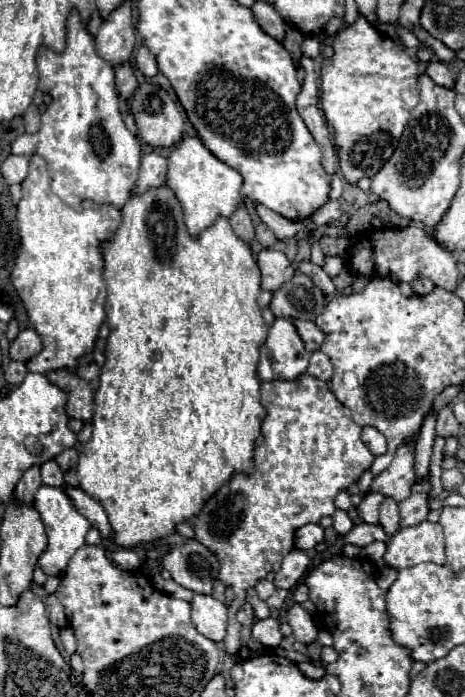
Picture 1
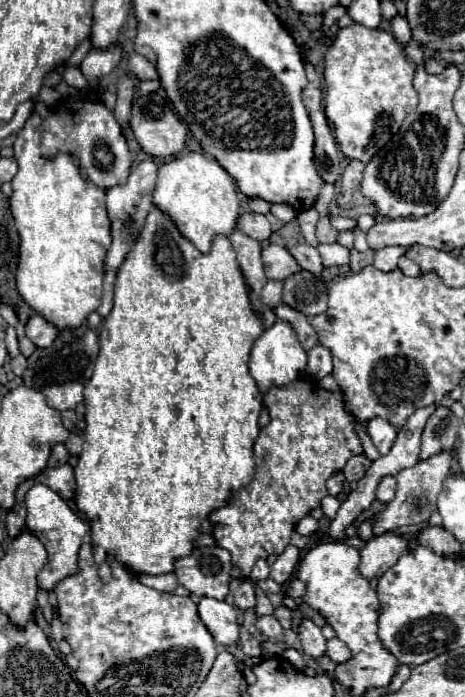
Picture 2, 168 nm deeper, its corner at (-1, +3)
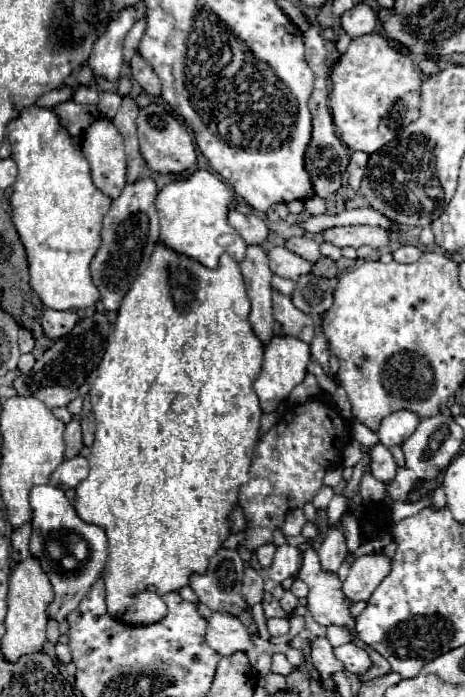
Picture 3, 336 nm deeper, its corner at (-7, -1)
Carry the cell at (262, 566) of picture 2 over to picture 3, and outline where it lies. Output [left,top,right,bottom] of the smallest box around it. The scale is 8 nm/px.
[256,545,276,569]

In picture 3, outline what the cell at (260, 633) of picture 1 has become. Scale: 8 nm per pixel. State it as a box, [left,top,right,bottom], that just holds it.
[266,619,288,637]

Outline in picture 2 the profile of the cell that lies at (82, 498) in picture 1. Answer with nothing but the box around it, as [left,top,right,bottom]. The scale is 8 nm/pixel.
[38,463,76,499]

